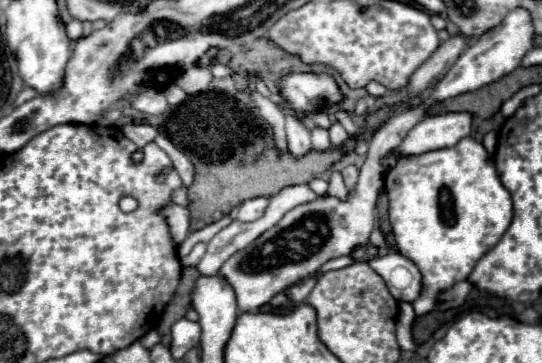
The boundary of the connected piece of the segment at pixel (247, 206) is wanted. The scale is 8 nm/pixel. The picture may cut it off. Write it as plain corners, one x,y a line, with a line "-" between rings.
256,198
256,200
246,200
238,208
238,222
252,222
258,220
264,214
264,208
268,204
268,198

